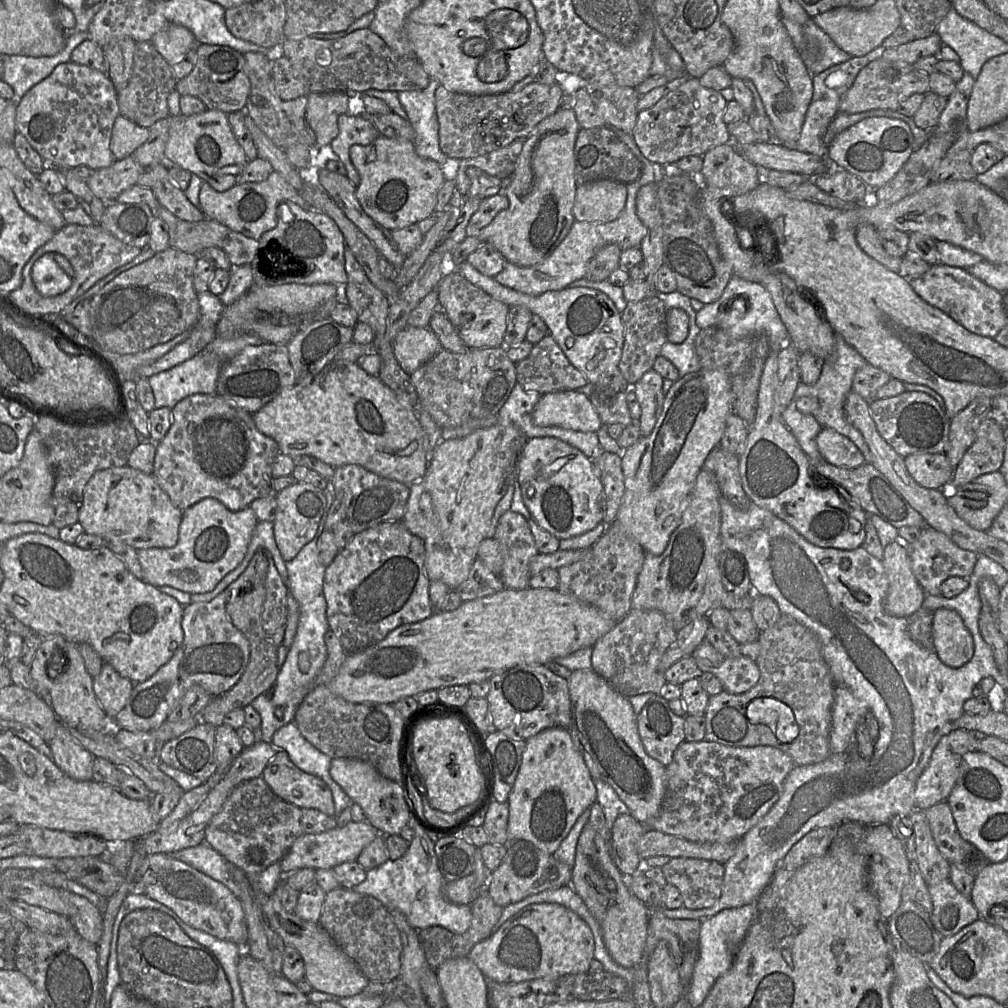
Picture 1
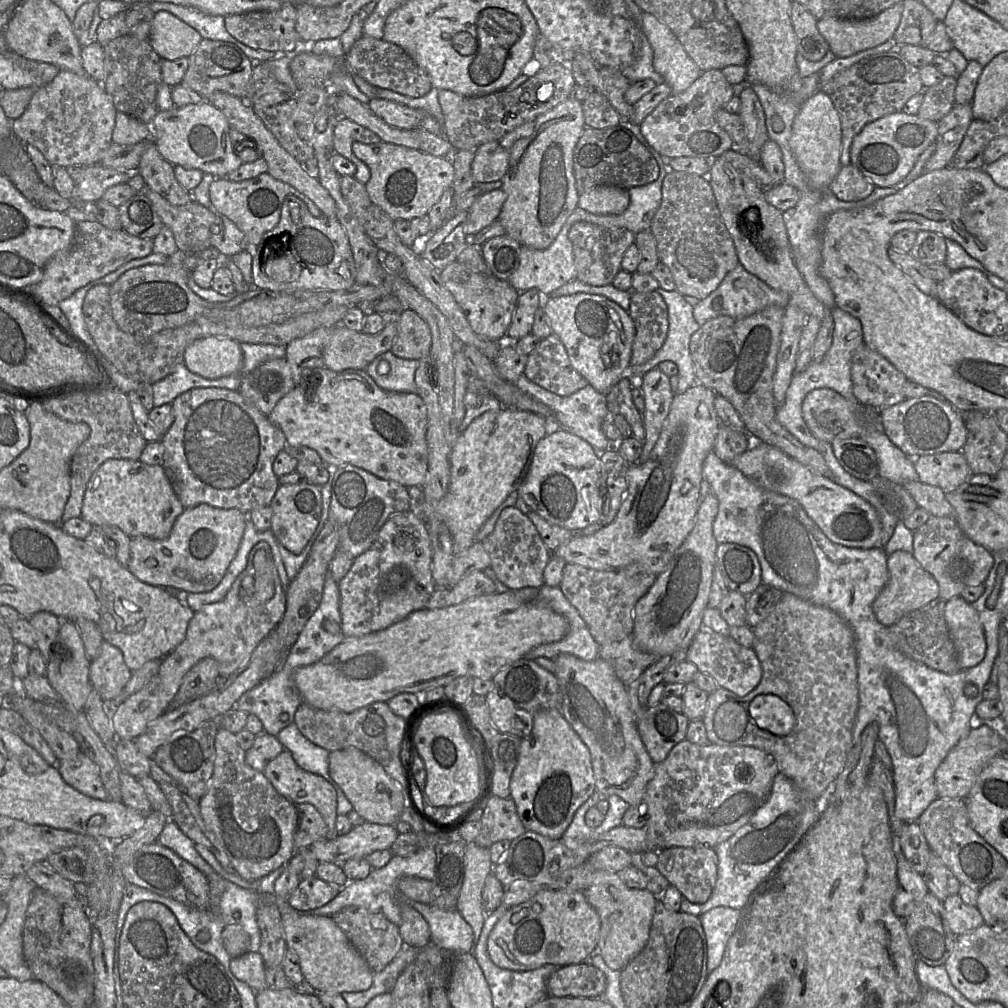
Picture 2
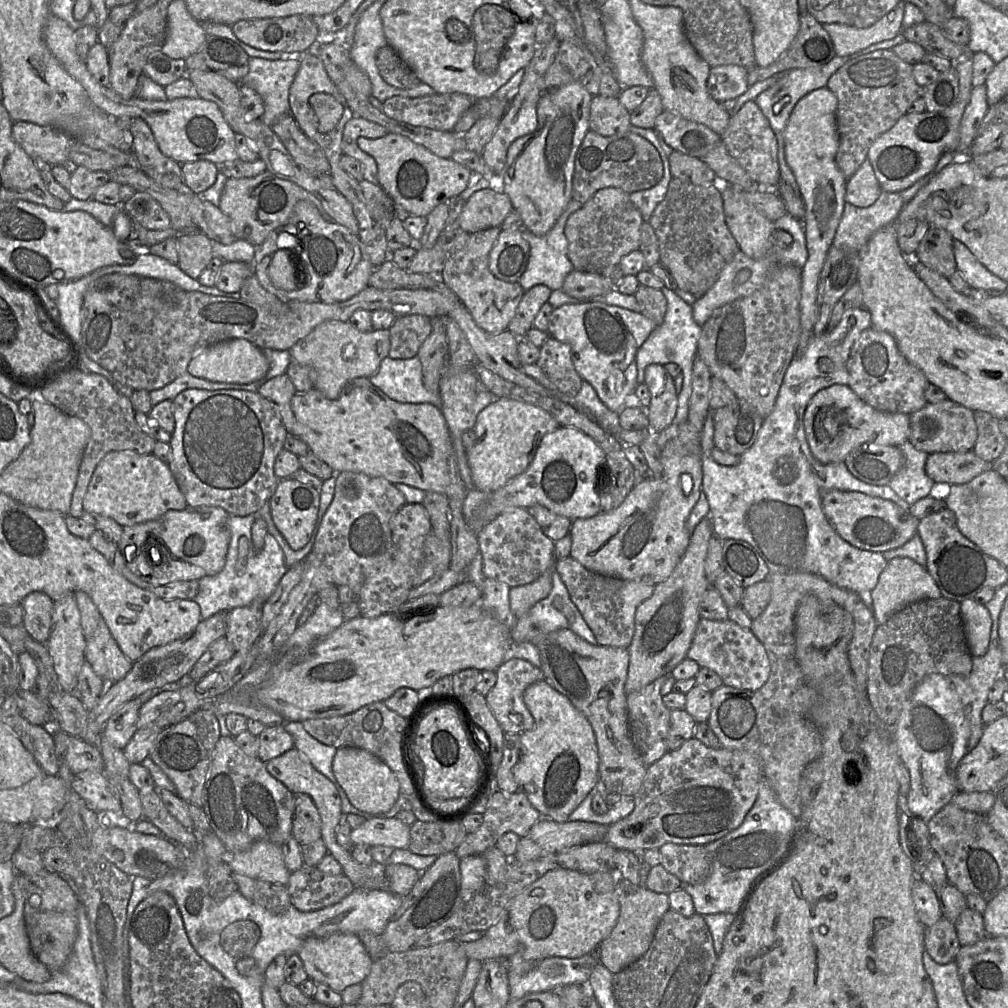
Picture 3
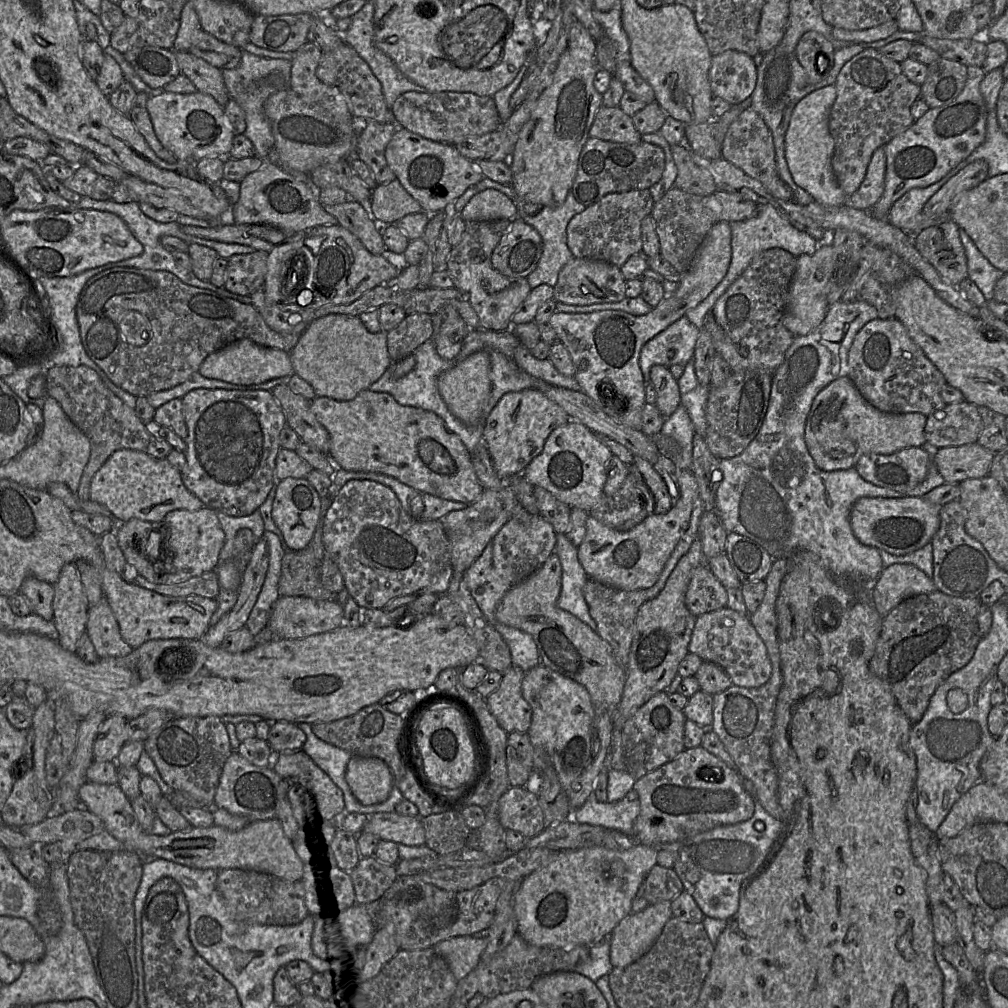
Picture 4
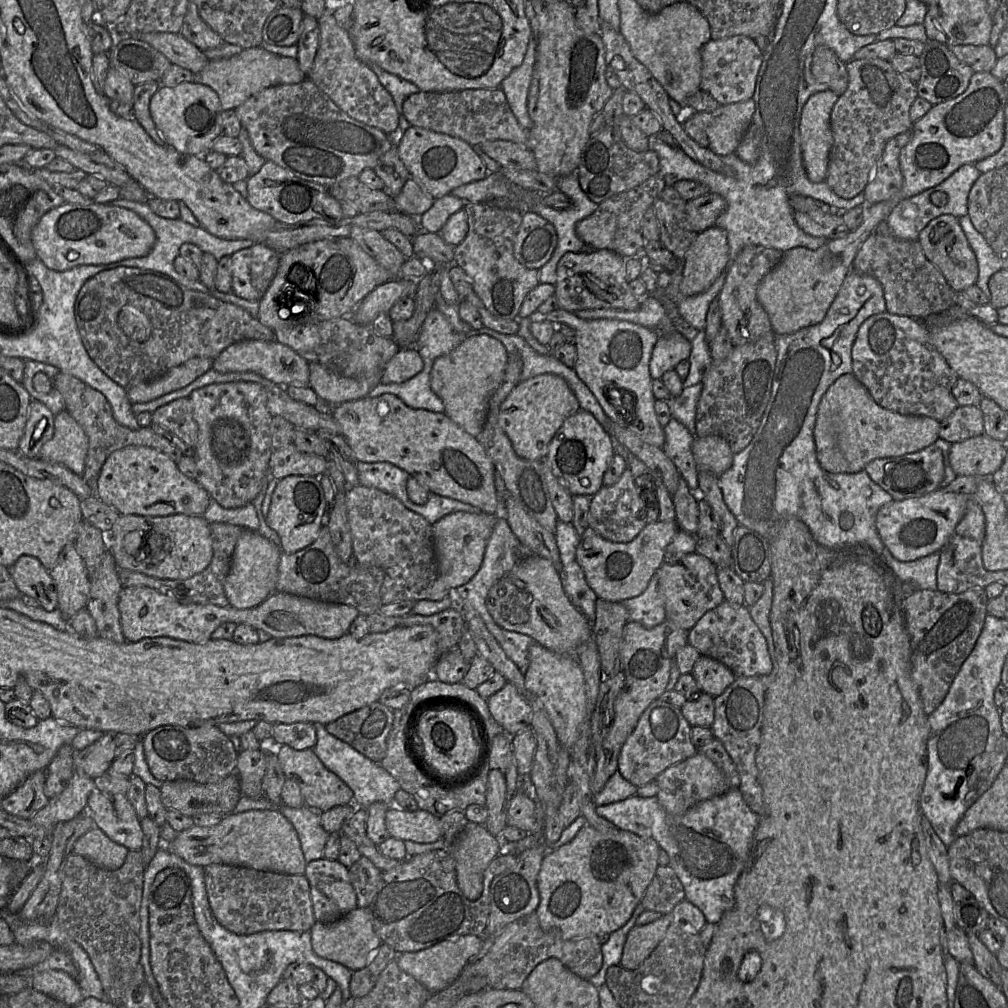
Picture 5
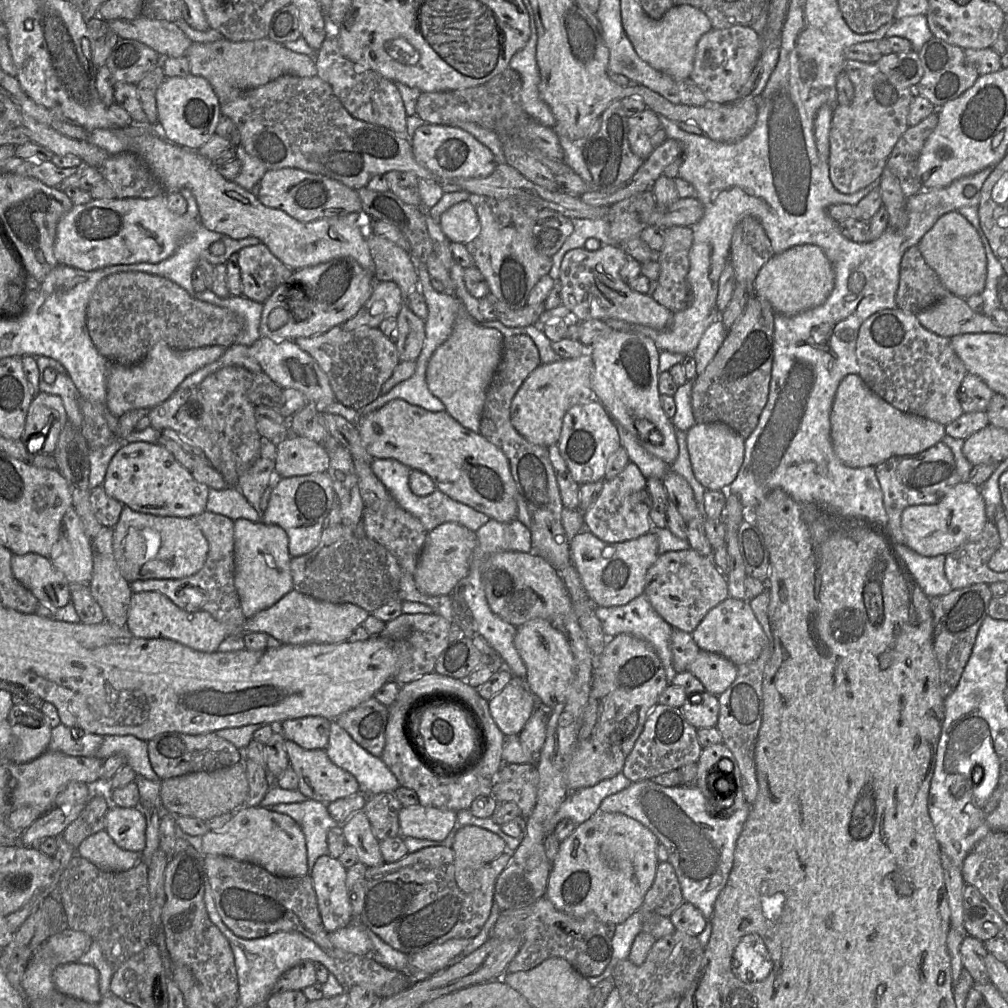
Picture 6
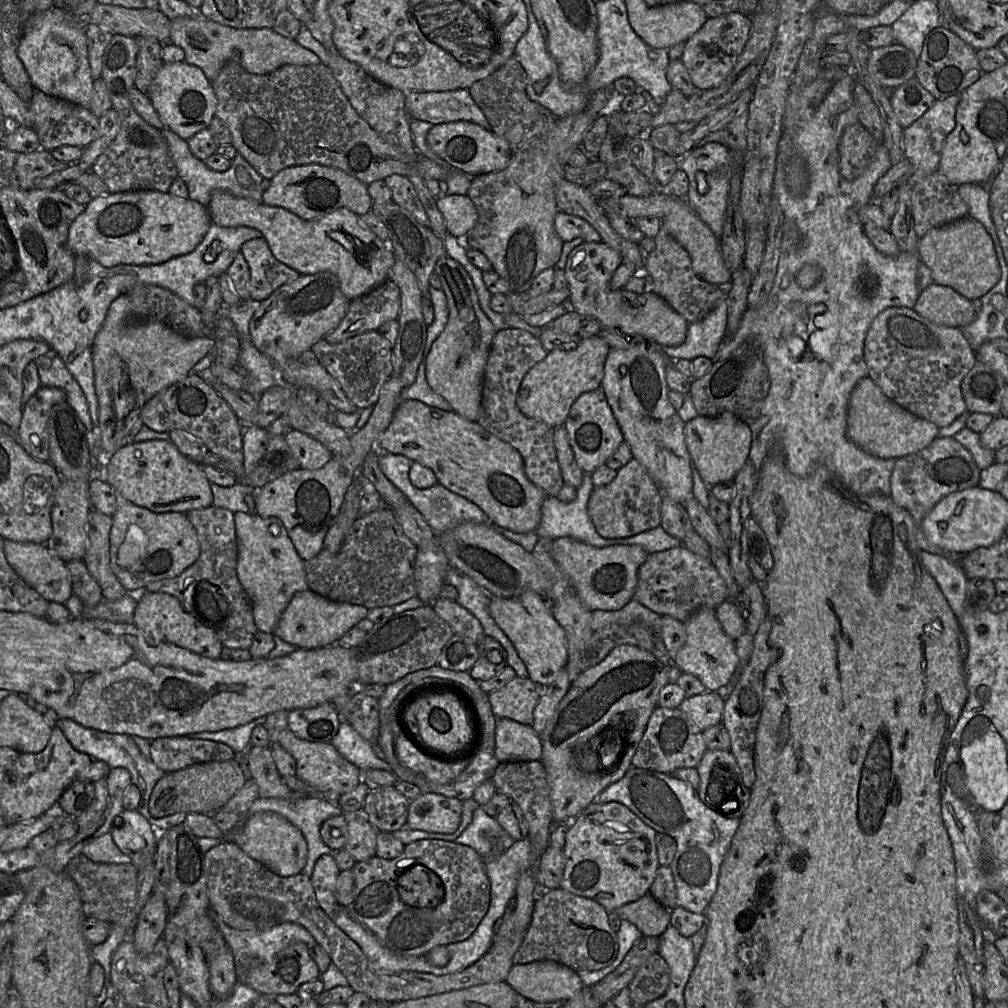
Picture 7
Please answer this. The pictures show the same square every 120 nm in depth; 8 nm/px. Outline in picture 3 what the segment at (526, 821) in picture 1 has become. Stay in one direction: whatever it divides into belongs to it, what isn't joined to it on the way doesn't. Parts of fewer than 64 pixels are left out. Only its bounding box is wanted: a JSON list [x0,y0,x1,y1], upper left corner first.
[513,679,599,822]

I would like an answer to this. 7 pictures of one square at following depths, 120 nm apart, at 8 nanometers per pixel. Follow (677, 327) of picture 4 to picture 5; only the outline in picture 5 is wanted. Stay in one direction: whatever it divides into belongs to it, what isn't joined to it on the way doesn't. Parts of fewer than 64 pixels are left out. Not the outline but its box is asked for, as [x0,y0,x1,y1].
[649,331,691,379]

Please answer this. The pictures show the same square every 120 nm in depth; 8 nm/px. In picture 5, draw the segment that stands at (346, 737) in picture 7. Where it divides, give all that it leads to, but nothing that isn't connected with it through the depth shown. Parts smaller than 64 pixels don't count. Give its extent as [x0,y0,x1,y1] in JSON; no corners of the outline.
[312,723,401,809]

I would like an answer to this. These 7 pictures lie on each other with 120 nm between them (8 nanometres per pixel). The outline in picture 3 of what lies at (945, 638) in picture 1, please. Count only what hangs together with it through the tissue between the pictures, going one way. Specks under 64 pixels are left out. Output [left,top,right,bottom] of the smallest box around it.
[960,599,992,657]

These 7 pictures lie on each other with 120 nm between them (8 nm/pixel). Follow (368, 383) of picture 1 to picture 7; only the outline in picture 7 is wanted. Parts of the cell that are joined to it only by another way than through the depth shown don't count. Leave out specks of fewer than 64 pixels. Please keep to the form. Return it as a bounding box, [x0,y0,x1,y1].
[376,400,545,533]

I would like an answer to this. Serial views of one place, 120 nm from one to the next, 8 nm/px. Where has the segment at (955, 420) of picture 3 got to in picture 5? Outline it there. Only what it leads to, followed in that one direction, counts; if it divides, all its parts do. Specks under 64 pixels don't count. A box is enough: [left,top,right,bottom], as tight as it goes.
[939,406,984,444]

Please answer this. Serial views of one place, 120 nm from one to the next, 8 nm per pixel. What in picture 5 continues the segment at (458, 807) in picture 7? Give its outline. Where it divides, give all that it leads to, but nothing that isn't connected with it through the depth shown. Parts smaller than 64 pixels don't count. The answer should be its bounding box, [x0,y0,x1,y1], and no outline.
[385,805,442,843]

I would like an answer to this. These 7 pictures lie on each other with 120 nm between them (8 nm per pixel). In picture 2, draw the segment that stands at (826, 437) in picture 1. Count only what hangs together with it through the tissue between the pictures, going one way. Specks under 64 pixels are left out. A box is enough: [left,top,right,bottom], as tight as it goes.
[831,439,879,482]

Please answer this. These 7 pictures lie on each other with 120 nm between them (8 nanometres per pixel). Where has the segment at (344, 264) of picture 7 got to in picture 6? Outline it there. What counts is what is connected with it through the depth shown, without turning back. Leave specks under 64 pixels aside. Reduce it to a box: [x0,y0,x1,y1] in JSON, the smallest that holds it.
[128,133,375,276]

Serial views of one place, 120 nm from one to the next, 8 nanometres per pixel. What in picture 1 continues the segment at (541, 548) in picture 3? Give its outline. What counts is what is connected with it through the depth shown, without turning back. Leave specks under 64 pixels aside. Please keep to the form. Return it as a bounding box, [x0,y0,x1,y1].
[494,510,539,588]

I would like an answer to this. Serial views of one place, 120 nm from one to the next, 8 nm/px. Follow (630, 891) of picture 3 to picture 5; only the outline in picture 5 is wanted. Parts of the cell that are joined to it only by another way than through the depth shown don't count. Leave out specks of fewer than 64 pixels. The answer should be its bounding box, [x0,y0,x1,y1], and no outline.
[620,913,672,969]

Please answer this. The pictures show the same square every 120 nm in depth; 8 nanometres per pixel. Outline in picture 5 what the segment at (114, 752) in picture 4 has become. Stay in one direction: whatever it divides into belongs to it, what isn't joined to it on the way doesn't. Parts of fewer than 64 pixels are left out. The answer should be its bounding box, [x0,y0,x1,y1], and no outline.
[74,733,114,779]

